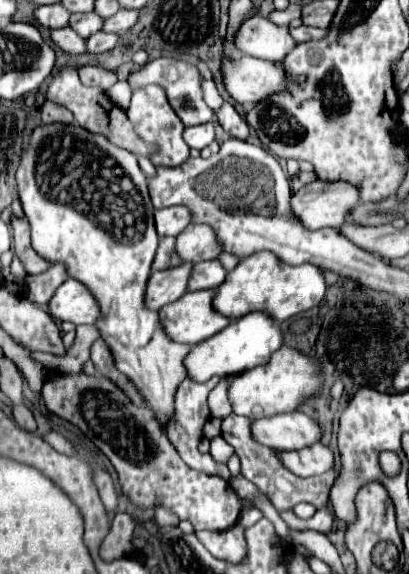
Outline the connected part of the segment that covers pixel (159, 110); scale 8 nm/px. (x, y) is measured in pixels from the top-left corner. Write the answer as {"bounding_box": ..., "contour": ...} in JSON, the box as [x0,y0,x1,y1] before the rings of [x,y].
{"bounding_box":[127,85,189,167],"contour":[[[145,85],[145,87],[135,89],[129,109],[127,109],[127,115],[135,123],[135,129],[139,131],[139,135],[143,135],[143,139],[149,139],[149,143],[159,143],[161,151],[151,155],[151,161],[157,167],[179,167],[189,159],[189,147],[183,141],[185,125],[175,115],[175,111],[171,111],[171,105],[167,103],[167,97],[163,95],[161,87]]]}

